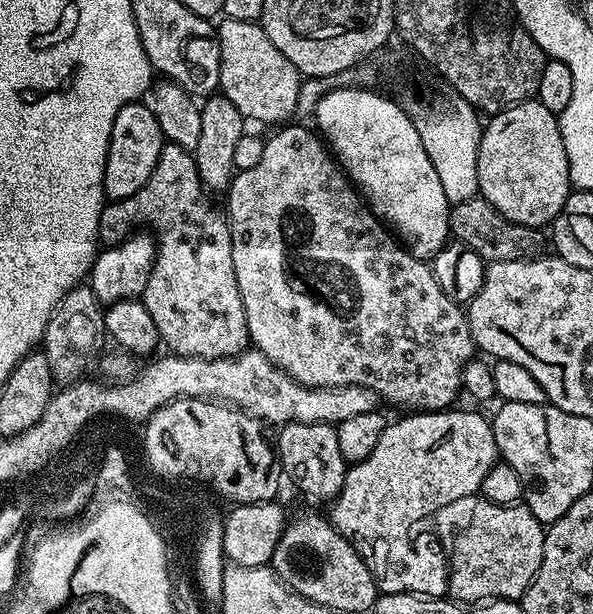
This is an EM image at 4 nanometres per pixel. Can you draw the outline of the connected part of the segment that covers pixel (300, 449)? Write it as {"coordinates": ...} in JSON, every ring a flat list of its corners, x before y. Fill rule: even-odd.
{"coordinates":[[289,422,278,430,277,461,282,472,291,476,291,481,307,497,330,503,343,491,349,463,341,455,337,444,335,425,321,423],[287,472,287,473,286,473]]}

